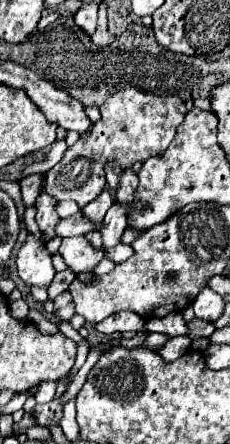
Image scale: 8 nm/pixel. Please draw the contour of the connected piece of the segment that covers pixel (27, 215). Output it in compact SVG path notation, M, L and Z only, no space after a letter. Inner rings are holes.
M36 206L27 207L24 213L24 221L29 232L39 236L42 240L44 239L43 233L39 230L35 220Z

